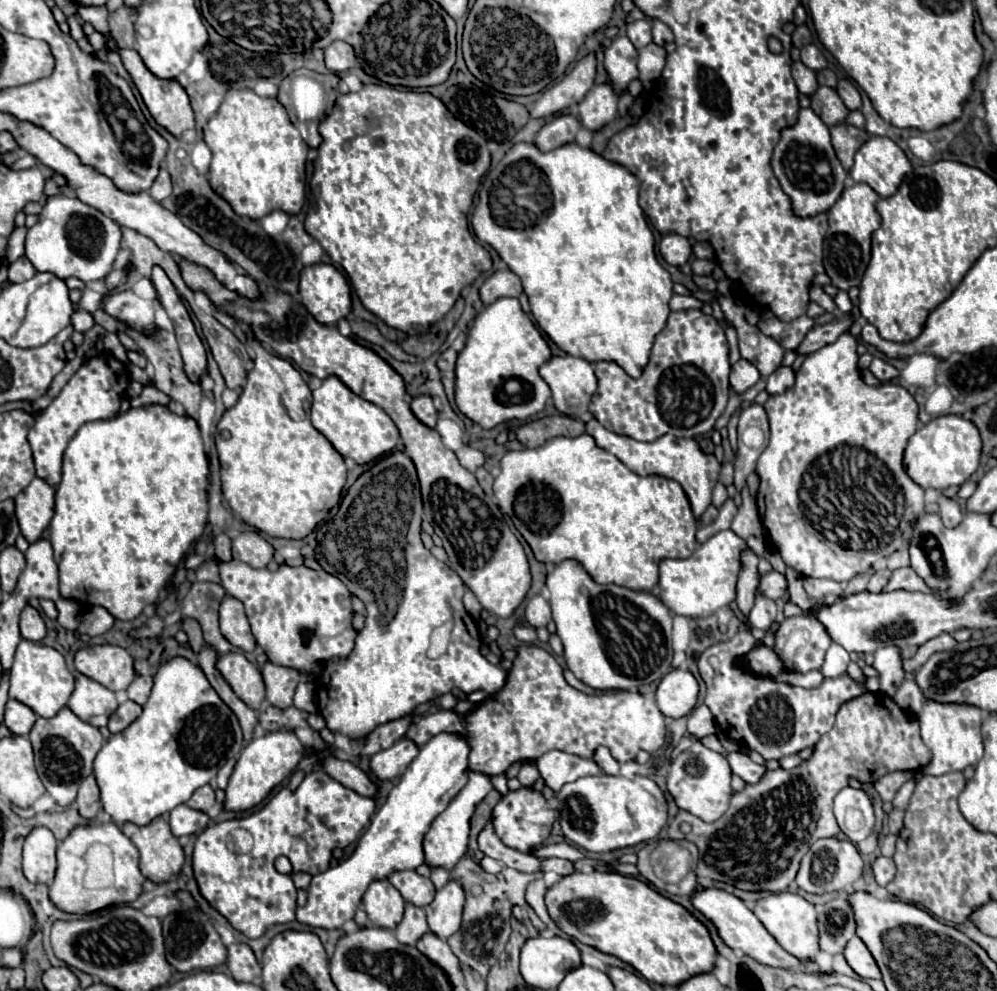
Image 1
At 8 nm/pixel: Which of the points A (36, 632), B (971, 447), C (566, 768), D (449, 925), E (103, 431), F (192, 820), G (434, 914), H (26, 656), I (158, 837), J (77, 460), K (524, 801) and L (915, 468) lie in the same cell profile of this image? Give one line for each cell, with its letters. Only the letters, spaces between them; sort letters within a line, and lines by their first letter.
A
B L
C
D G
E J
F
H
I
K

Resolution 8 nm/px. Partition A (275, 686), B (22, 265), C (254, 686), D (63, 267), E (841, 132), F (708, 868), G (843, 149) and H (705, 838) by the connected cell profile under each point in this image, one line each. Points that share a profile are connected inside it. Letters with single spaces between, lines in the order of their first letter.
A
B
C
D
E G
F H

